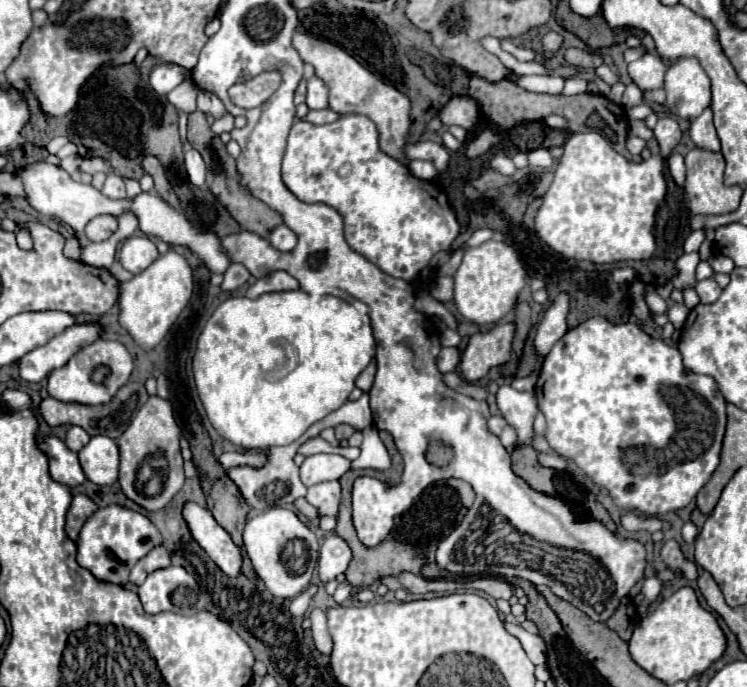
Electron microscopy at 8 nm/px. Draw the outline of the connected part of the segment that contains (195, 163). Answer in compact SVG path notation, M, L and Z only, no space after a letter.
M196 149L186 151L186 173L188 173L188 179L190 179L192 185L202 187L206 183L208 169L206 169L206 163Z

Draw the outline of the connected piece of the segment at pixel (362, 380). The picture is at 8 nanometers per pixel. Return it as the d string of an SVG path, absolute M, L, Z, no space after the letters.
M372 361L372 363L358 375L356 387L360 387L362 391L368 391L368 389L372 387L372 383L374 383L374 373L376 373L376 363Z

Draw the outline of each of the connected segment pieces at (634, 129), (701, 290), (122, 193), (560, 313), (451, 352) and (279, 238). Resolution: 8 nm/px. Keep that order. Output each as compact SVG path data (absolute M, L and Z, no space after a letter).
M636 120L629 123L629 134L648 140L653 137L653 131L646 127L644 121Z
M714 277L698 281L696 283L696 291L700 295L700 303L714 303L720 297L720 293L722 293L722 289L718 287L718 283L716 283Z
M108 175L106 177L106 183L102 187L102 193L110 199L122 199L126 197L126 187L124 187L124 181L118 177L118 175Z
M558 295L558 299L546 309L542 323L538 325L536 331L536 353L538 355L546 355L552 345L568 331L568 323L566 323L566 313L568 313L568 295Z
M444 347L438 355L438 369L440 373L450 373L456 371L456 367L460 365L460 351L458 347Z
M278 225L278 227L270 233L270 243L272 243L276 249L280 249L280 251L292 251L292 249L296 247L296 243L298 243L298 237L296 237L296 233L294 233L290 227Z

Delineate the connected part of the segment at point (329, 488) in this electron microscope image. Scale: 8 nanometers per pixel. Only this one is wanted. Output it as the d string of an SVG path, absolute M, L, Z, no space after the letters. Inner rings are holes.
M324 481L324 483L308 487L306 501L318 509L320 517L324 517L324 515L336 517L338 501L340 501L340 483L338 481Z

